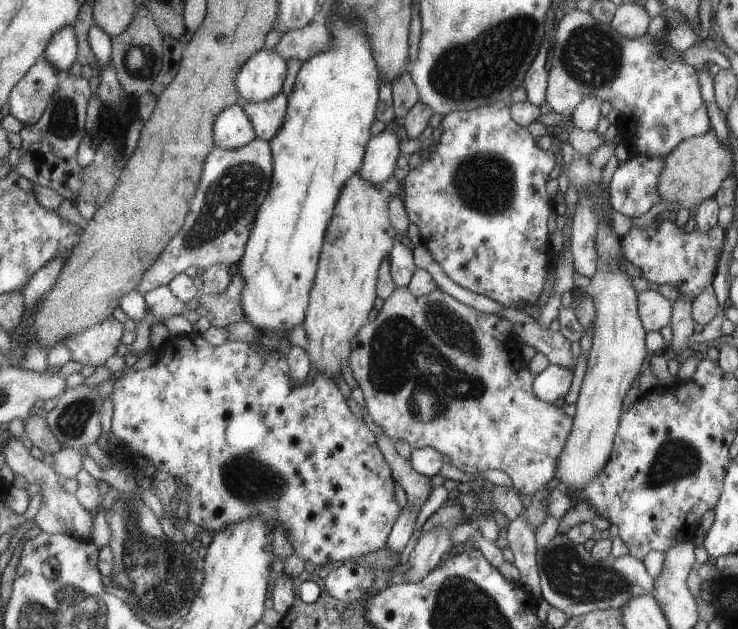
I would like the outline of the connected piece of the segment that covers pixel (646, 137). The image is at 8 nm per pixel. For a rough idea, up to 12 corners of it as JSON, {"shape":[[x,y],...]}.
{"shape":[[589,12],[555,26],[546,104],[619,112],[619,142],[663,159],[710,129],[667,41]]}

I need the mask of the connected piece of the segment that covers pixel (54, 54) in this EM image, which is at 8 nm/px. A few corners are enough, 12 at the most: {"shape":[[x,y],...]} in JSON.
{"shape":[[73,26],[55,32],[44,58],[66,75],[77,60]]}

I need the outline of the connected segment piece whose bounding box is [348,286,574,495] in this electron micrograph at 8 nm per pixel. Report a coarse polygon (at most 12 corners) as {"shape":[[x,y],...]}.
{"shape":[[395,287],[351,341],[370,419],[519,494],[574,420],[513,326]]}

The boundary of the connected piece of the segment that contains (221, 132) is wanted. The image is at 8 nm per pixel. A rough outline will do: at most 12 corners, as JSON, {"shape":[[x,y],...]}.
{"shape":[[242,107],[215,118],[214,147],[233,150],[255,138]]}

